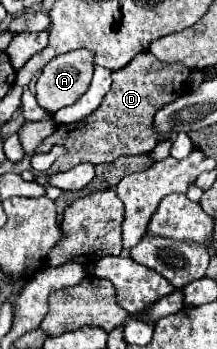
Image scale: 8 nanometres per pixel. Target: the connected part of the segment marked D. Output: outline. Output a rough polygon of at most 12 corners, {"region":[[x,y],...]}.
{"region":[[149,51],[113,71],[101,105],[57,125],[39,147],[67,155],[51,173],[85,161],[151,153],[153,113],[175,101],[189,69]]}

